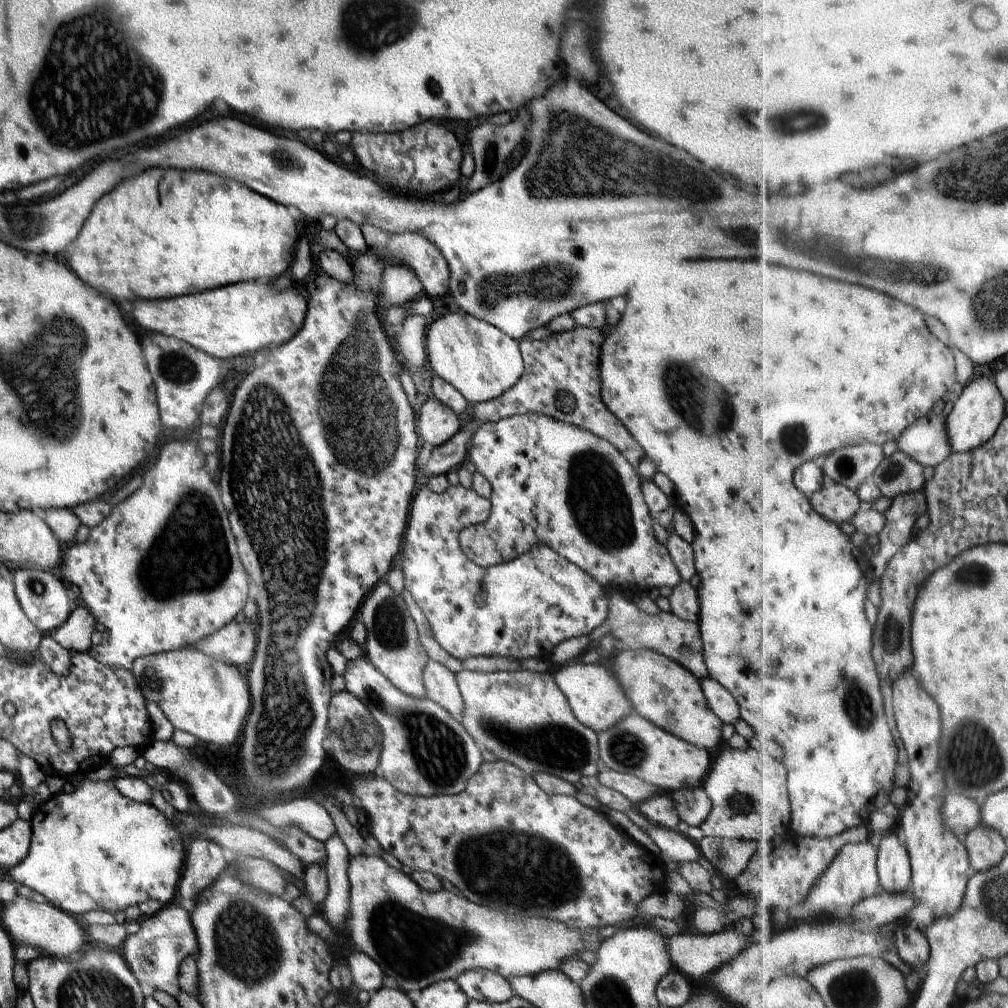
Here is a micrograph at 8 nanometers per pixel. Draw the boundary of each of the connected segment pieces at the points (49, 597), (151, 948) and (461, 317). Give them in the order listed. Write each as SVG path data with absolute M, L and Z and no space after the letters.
M42 568L18 569L13 574L15 593L26 616L45 635L51 630L60 628L70 616L70 602L66 595L66 582L49 570Z
M171 903L156 914L144 917L139 923L140 930L128 935L123 942L122 956L129 964L137 981L148 990L159 990L175 998L180 990L178 975L182 960L196 954L199 946L188 906Z
M463 312L428 324L425 347L430 370L449 382L472 404L494 400L511 389L523 373L519 342L490 323Z

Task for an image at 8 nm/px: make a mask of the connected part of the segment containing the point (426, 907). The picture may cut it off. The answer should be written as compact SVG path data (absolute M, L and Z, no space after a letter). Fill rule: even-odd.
M372 853L351 857L348 876L348 921L352 942L409 995L417 994L432 983L455 979L464 971L472 969L489 970L501 974L505 979L534 976L542 971L558 971L565 960L589 958L600 944L598 928L581 931L556 920L506 914L476 904L461 894L450 894L449 886L438 892L424 890L409 877L405 869L391 867L382 857Z

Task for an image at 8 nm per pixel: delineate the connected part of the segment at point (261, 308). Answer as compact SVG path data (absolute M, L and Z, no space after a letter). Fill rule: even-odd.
M256 282L231 284L170 300L130 302L134 320L148 332L172 334L220 360L258 352L260 348L265 352L270 344L288 342L302 328L307 311L307 301L295 286L277 290L270 284L266 288Z

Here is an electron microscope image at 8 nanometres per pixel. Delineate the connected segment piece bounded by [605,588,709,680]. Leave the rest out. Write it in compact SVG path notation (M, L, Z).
M610 588L607 590L609 604L608 623L610 634L622 640L628 648L634 650L650 649L667 656L689 670L697 679L709 677L703 657L703 642L701 639L699 624L678 618L674 613L661 611L658 615L651 615L640 610L622 592Z

